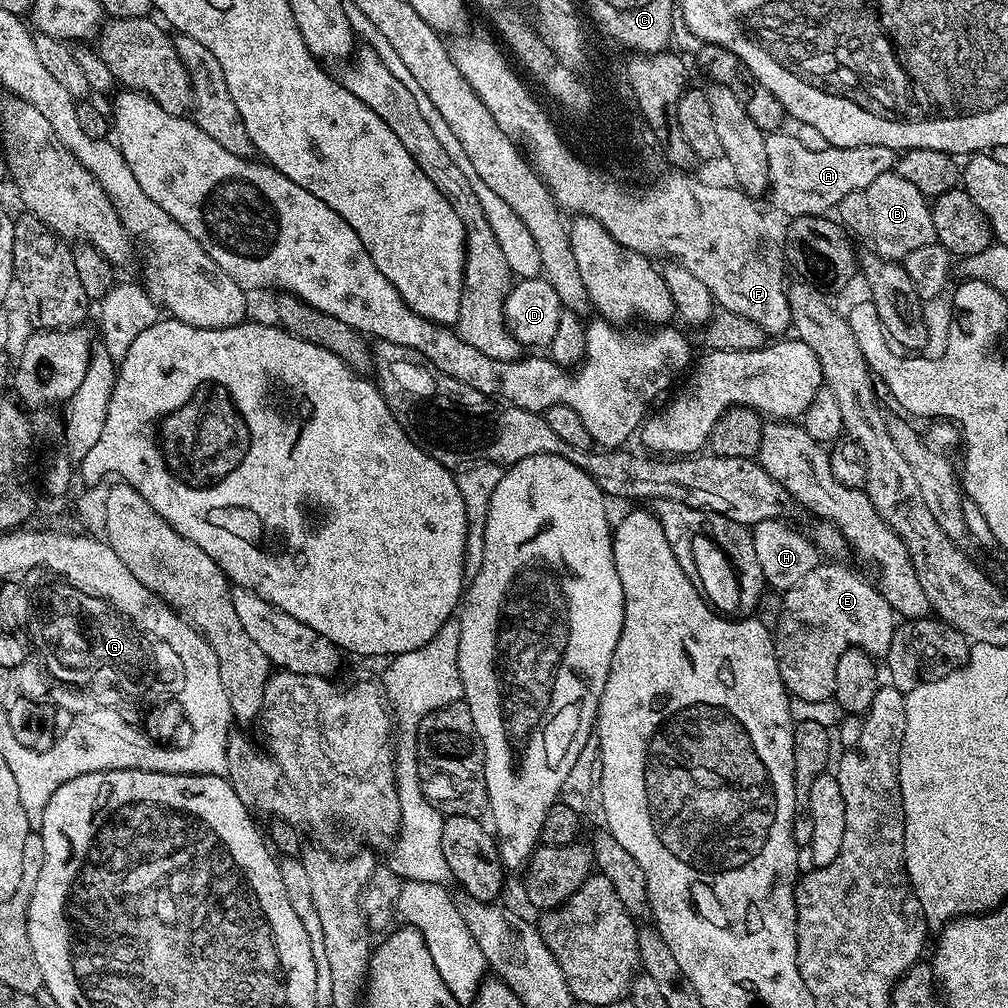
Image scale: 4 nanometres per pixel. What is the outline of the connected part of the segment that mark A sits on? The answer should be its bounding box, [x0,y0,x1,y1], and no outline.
[764,131,897,218]

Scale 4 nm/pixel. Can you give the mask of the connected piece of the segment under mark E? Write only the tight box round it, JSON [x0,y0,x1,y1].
[774,562,898,701]

